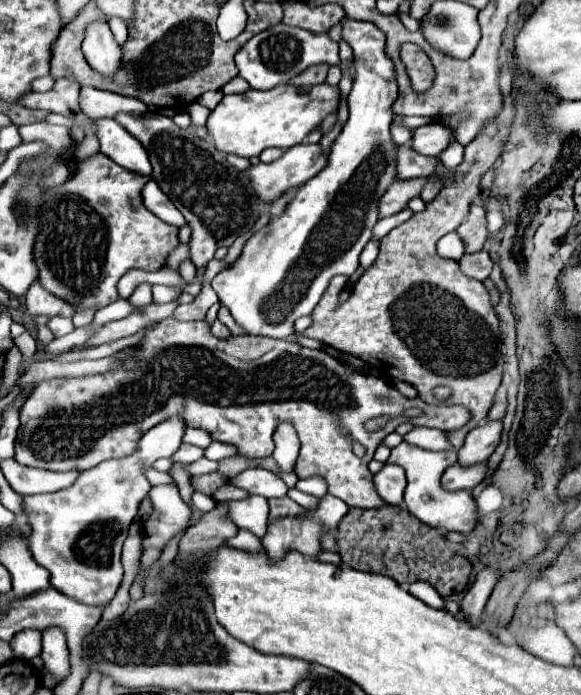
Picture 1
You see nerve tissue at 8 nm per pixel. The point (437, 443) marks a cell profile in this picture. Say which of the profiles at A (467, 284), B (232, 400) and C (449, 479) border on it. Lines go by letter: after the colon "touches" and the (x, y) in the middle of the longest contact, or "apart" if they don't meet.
A: touches (448, 440)
B: touches (433, 427)
C: apart

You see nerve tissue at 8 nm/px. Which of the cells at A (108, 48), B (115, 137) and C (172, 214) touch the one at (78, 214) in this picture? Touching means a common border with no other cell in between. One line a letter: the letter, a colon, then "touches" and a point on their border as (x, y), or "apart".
A: apart
B: touches (122, 166)
C: touches (153, 211)

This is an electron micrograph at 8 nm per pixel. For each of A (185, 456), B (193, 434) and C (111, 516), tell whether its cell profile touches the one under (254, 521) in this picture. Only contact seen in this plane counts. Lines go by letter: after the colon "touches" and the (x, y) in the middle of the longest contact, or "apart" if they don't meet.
A: apart
B: apart
C: apart

